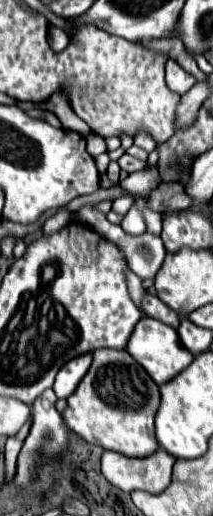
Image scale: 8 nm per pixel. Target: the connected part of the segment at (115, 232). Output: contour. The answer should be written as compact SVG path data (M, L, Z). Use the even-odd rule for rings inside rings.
M83 206L79 210L79 222L93 228L113 244L117 244L117 248L121 248L121 252L127 258L129 270L133 270L141 280L153 278L161 268L167 250L159 236L151 232L145 232L141 236L131 236L123 232L121 226L107 222L105 214L93 210L93 206Z

